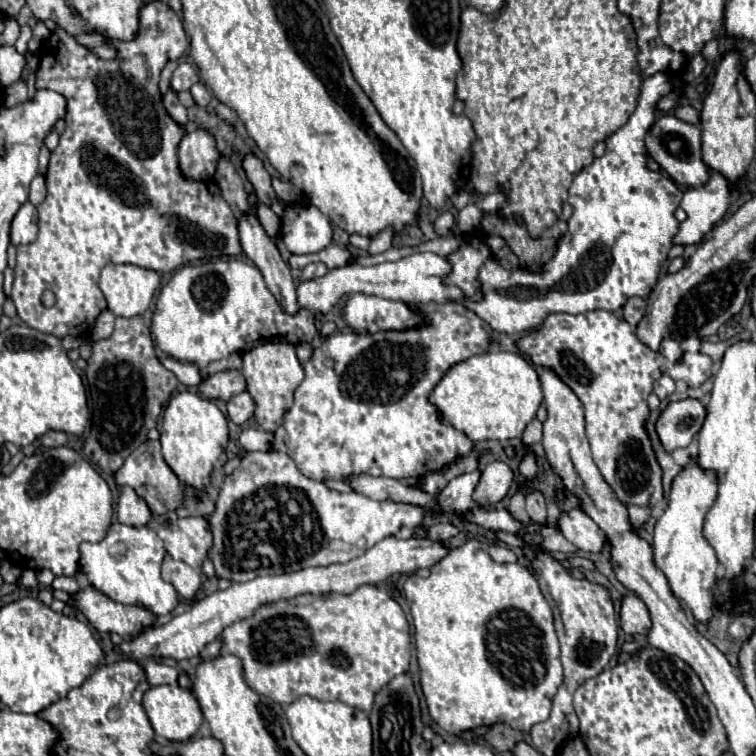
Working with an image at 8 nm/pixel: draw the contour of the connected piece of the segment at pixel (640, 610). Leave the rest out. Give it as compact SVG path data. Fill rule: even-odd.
M626 595L620 607L620 627L630 633L646 635L650 631L650 615L644 601L636 595Z

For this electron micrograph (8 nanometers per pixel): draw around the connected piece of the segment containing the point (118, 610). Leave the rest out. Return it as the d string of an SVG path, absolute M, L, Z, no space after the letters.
M92 585L74 593L72 599L76 607L86 615L90 625L104 633L118 633L122 637L130 637L154 623L154 615L148 609L116 603L104 593L96 591L96 587Z

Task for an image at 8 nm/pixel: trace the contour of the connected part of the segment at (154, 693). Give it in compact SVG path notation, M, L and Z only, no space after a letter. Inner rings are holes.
M180 685L150 687L144 693L142 705L154 733L168 741L188 741L202 725L196 697Z

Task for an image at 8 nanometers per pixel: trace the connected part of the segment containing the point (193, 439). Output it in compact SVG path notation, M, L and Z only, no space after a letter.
M182 391L176 393L162 415L162 429L160 429L160 443L162 443L162 455L168 467L176 473L176 477L186 485L192 487L198 493L204 493L210 485L210 473L214 469L214 463L222 455L226 443L228 443L228 423L222 411L208 399Z

